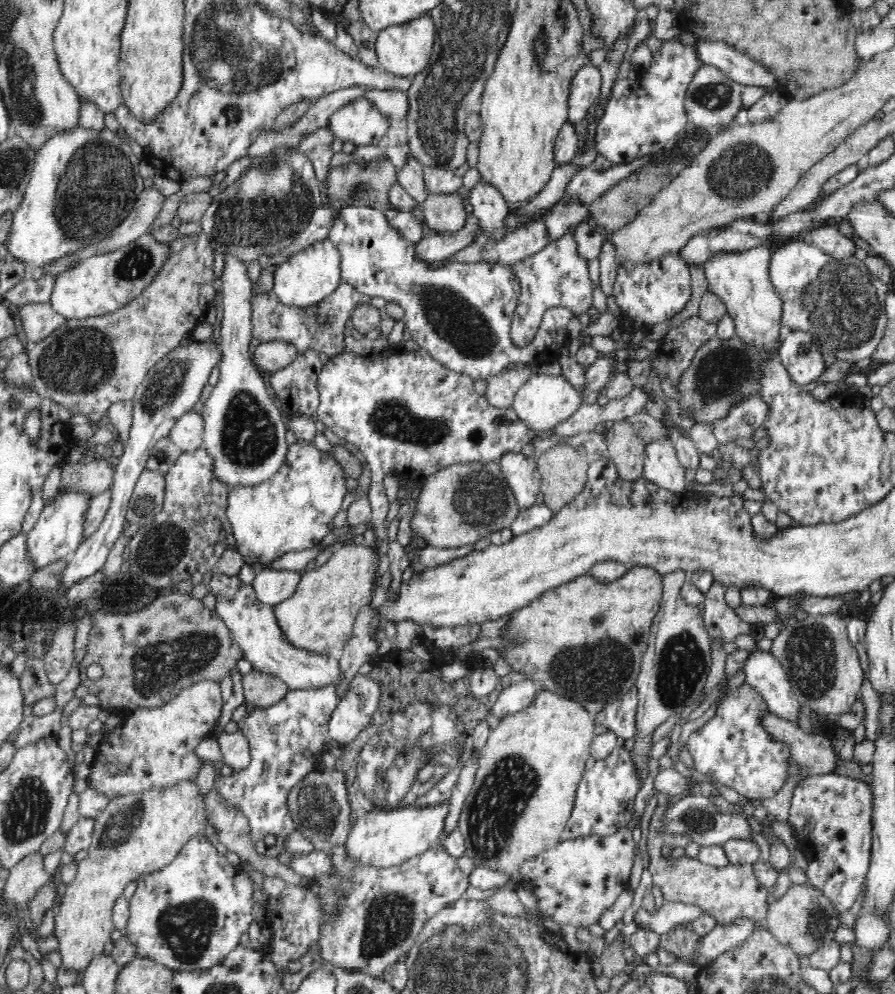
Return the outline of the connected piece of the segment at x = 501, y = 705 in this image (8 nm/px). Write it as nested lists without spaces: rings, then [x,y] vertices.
[[[524,679],[522,682],[503,688],[500,696],[490,708],[490,712],[492,716],[497,716],[500,719],[516,714],[516,712],[530,706],[534,702],[539,690],[531,679]]]

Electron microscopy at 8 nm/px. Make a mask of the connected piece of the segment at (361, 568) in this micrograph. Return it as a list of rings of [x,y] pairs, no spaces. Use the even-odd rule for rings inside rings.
[[[363,543],[342,544],[335,548],[326,563],[305,569],[296,592],[273,606],[285,636],[297,648],[308,652],[328,655],[331,649],[343,650],[358,613],[370,604],[378,562],[380,555],[372,547]]]

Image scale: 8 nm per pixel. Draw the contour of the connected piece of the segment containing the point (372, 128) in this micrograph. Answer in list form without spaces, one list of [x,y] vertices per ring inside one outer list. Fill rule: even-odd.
[[[360,97],[336,108],[327,120],[334,139],[359,146],[377,145],[385,136],[389,123],[366,97]]]

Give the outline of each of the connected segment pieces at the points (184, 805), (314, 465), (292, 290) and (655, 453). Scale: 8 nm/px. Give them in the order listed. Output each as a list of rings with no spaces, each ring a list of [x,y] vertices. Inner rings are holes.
[[[182,779],[176,784],[164,788],[152,788],[146,792],[112,797],[99,820],[95,821],[94,833],[97,836],[90,848],[78,858],[77,875],[66,885],[66,892],[57,905],[53,916],[55,936],[58,938],[57,951],[62,956],[62,968],[74,974],[84,972],[90,962],[102,956],[104,944],[110,940],[110,933],[115,929],[112,920],[113,906],[122,896],[126,885],[137,880],[144,873],[151,873],[167,865],[180,852],[180,849],[194,836],[201,832],[206,824],[205,797],[200,787],[192,779]]]
[[[297,439],[287,448],[284,464],[280,465],[274,476],[257,485],[236,485],[229,490],[226,516],[237,542],[234,548],[242,553],[244,562],[251,565],[255,572],[266,569],[280,555],[314,548],[334,528],[333,518],[338,514],[344,496],[346,476],[332,452],[326,454],[318,450],[314,443]]]
[[[329,238],[316,241],[282,263],[277,267],[272,288],[282,304],[302,308],[315,306],[331,296],[341,284],[341,256]]]
[[[656,439],[645,444],[643,477],[673,493],[688,493],[684,468],[678,460],[674,439]]]

